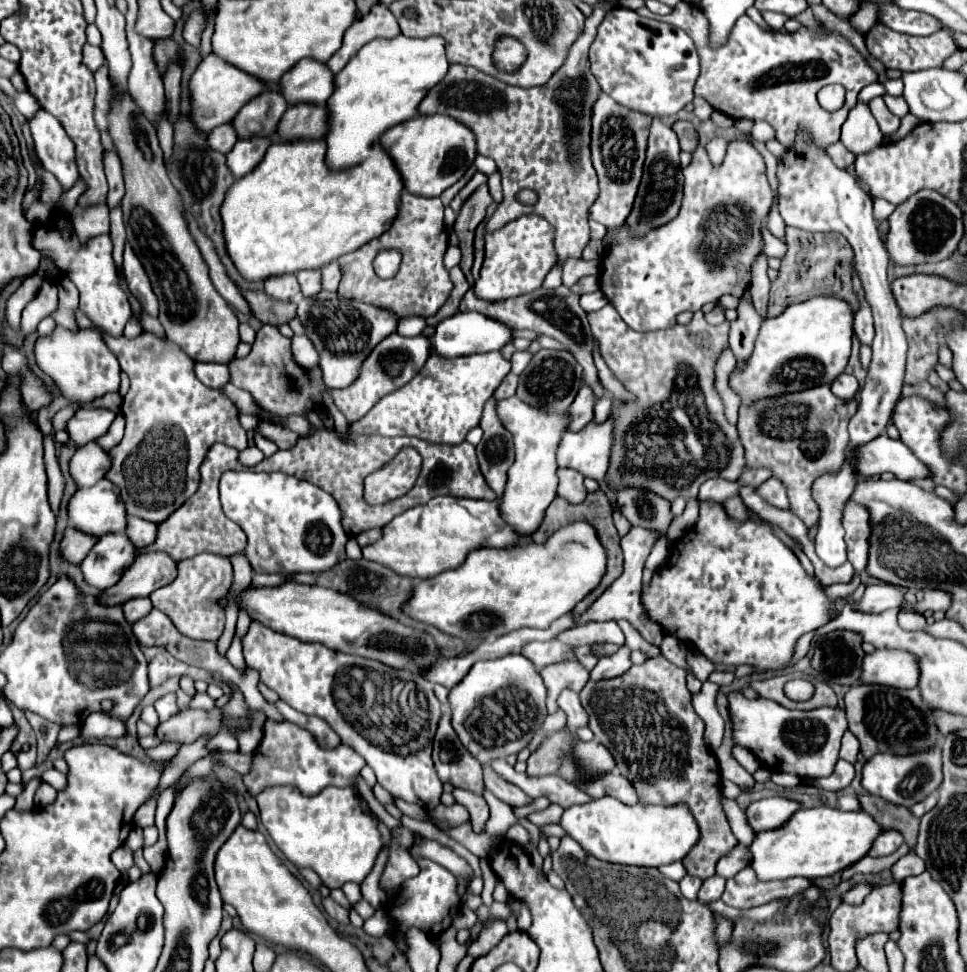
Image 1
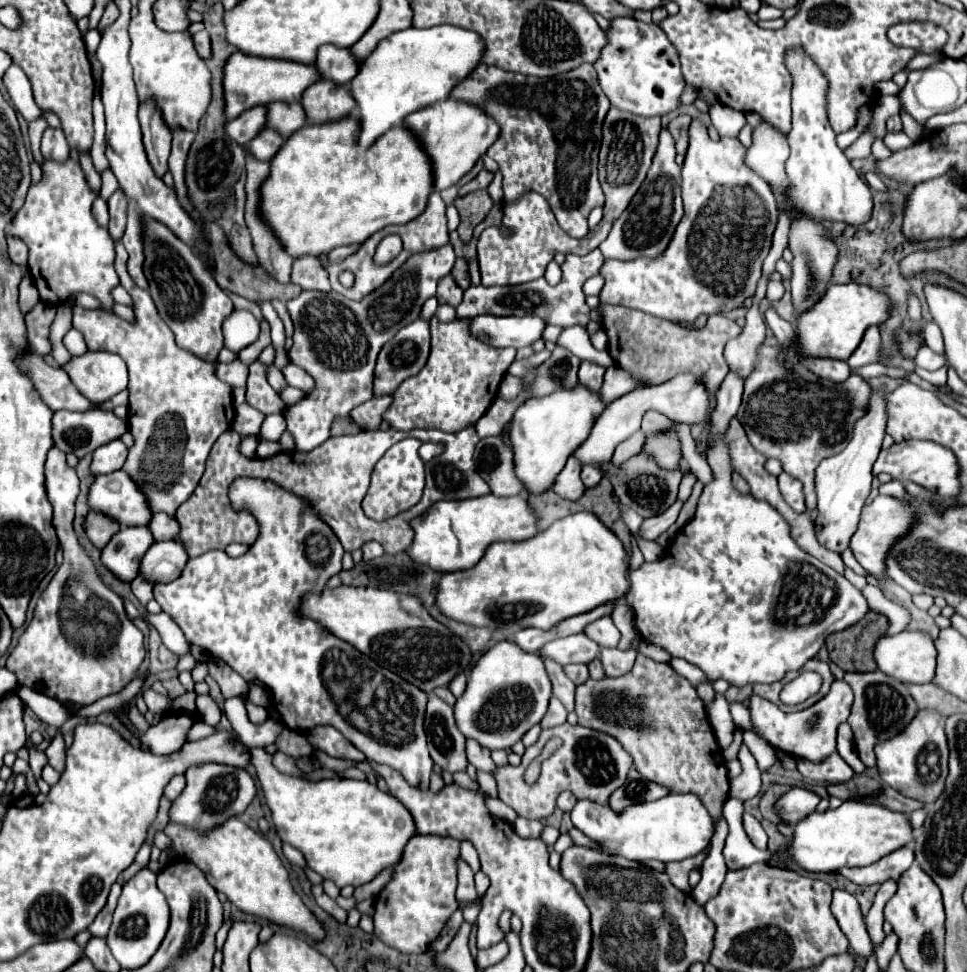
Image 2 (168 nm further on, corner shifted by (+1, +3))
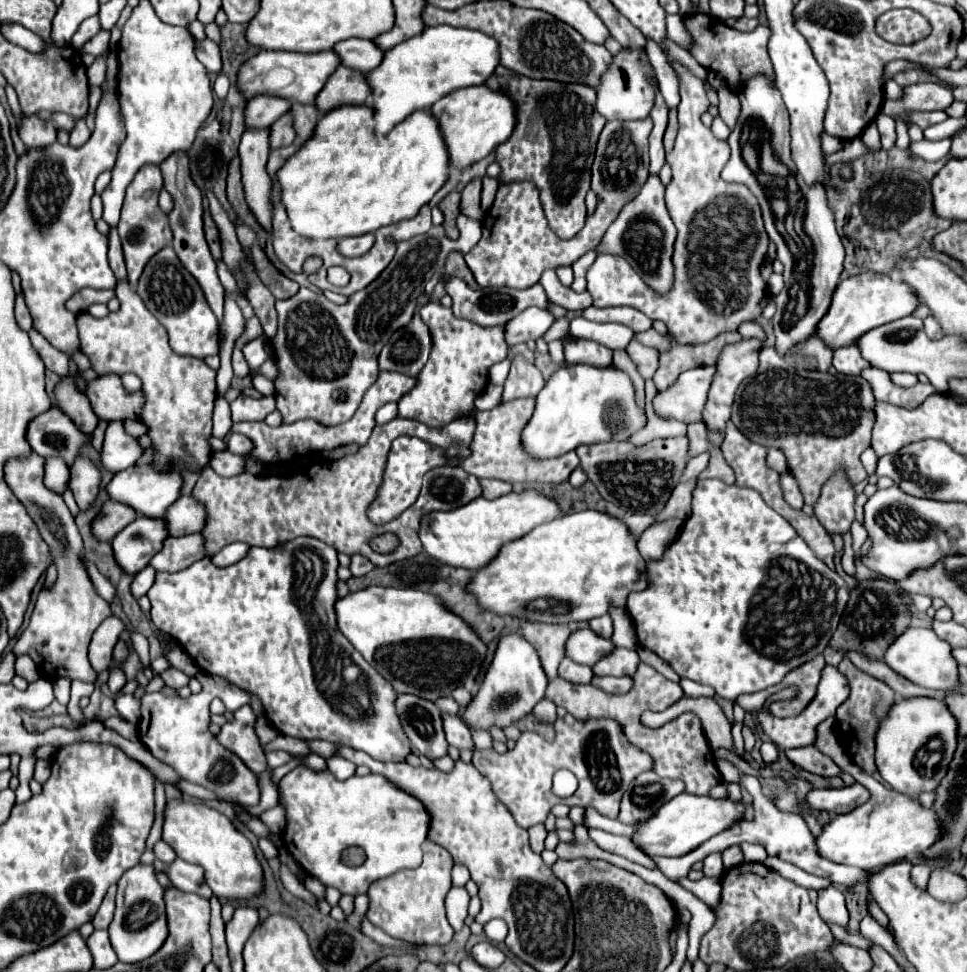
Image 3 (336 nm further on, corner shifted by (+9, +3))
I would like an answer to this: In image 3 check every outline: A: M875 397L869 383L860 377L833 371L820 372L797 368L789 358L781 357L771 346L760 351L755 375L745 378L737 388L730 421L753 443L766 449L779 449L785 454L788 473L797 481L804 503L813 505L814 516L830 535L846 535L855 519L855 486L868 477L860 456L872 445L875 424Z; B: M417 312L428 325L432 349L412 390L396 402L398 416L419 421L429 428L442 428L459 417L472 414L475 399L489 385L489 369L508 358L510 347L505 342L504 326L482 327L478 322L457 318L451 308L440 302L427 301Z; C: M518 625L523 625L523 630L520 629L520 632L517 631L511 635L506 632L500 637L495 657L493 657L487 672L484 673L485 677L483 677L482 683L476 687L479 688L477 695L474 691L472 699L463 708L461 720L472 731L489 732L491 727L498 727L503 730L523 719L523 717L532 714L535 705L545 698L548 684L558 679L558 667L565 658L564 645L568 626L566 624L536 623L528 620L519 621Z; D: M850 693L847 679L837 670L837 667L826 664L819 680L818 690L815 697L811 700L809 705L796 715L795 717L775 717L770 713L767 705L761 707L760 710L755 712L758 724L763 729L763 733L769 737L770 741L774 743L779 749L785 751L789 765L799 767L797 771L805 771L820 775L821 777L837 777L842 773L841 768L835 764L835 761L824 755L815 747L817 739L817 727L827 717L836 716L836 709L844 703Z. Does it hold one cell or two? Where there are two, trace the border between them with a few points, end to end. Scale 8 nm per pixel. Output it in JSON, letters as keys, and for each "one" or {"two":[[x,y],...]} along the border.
{"A":{"two":[[855,484],[848,477],[845,467],[839,463],[821,483],[818,496],[813,504]]},"B":"one","C":{"two":[[520,632],[536,652],[542,670],[549,682]]},"D":{"two":[[813,745],[789,748],[785,751]]}}

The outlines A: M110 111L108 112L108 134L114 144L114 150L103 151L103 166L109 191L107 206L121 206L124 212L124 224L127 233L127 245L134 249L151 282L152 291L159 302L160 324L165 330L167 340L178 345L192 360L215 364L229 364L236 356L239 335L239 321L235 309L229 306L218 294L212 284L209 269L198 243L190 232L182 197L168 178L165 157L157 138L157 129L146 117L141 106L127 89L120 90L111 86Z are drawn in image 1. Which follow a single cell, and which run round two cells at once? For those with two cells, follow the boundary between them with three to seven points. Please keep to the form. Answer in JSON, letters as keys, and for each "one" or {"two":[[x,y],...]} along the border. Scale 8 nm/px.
{"A":{"two":[[115,148],[119,157],[124,184],[124,192],[120,200],[121,205]]}}

